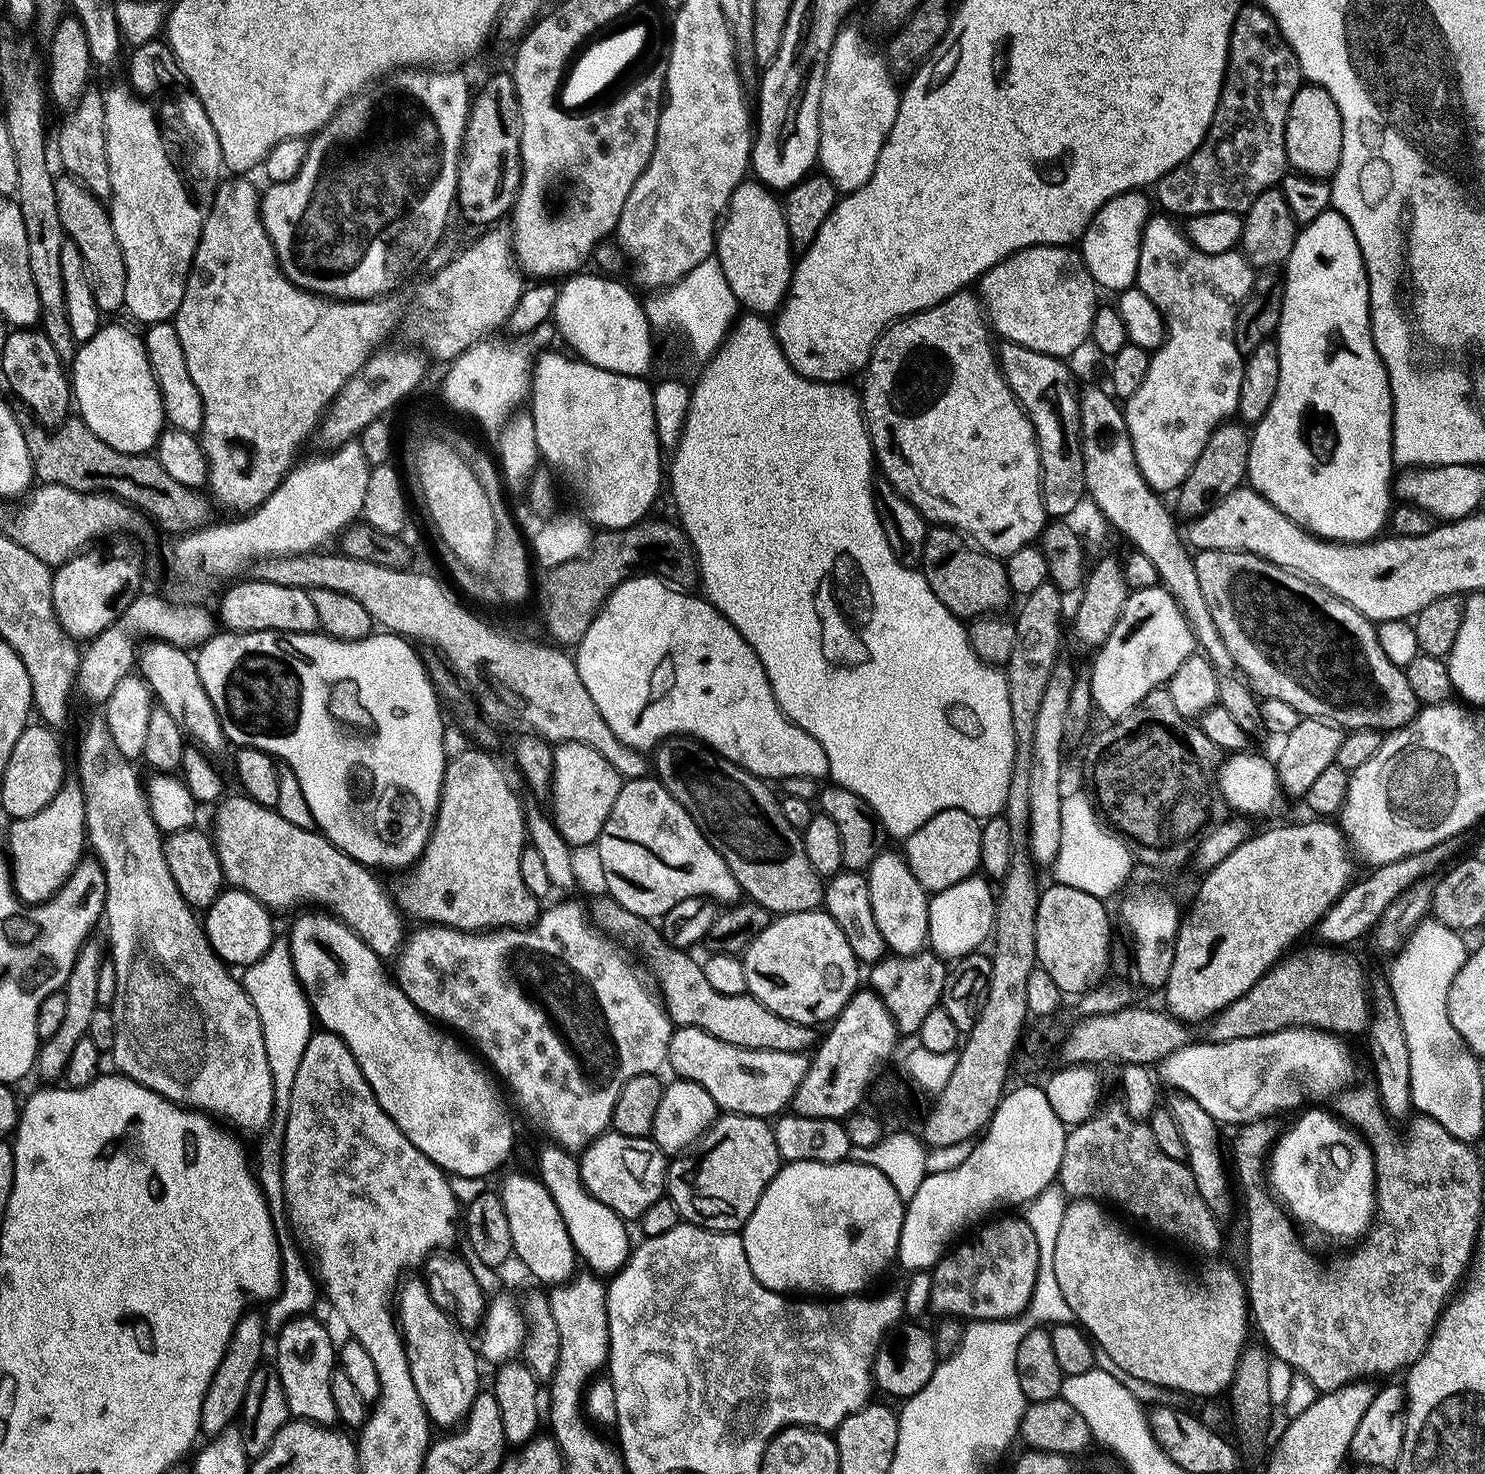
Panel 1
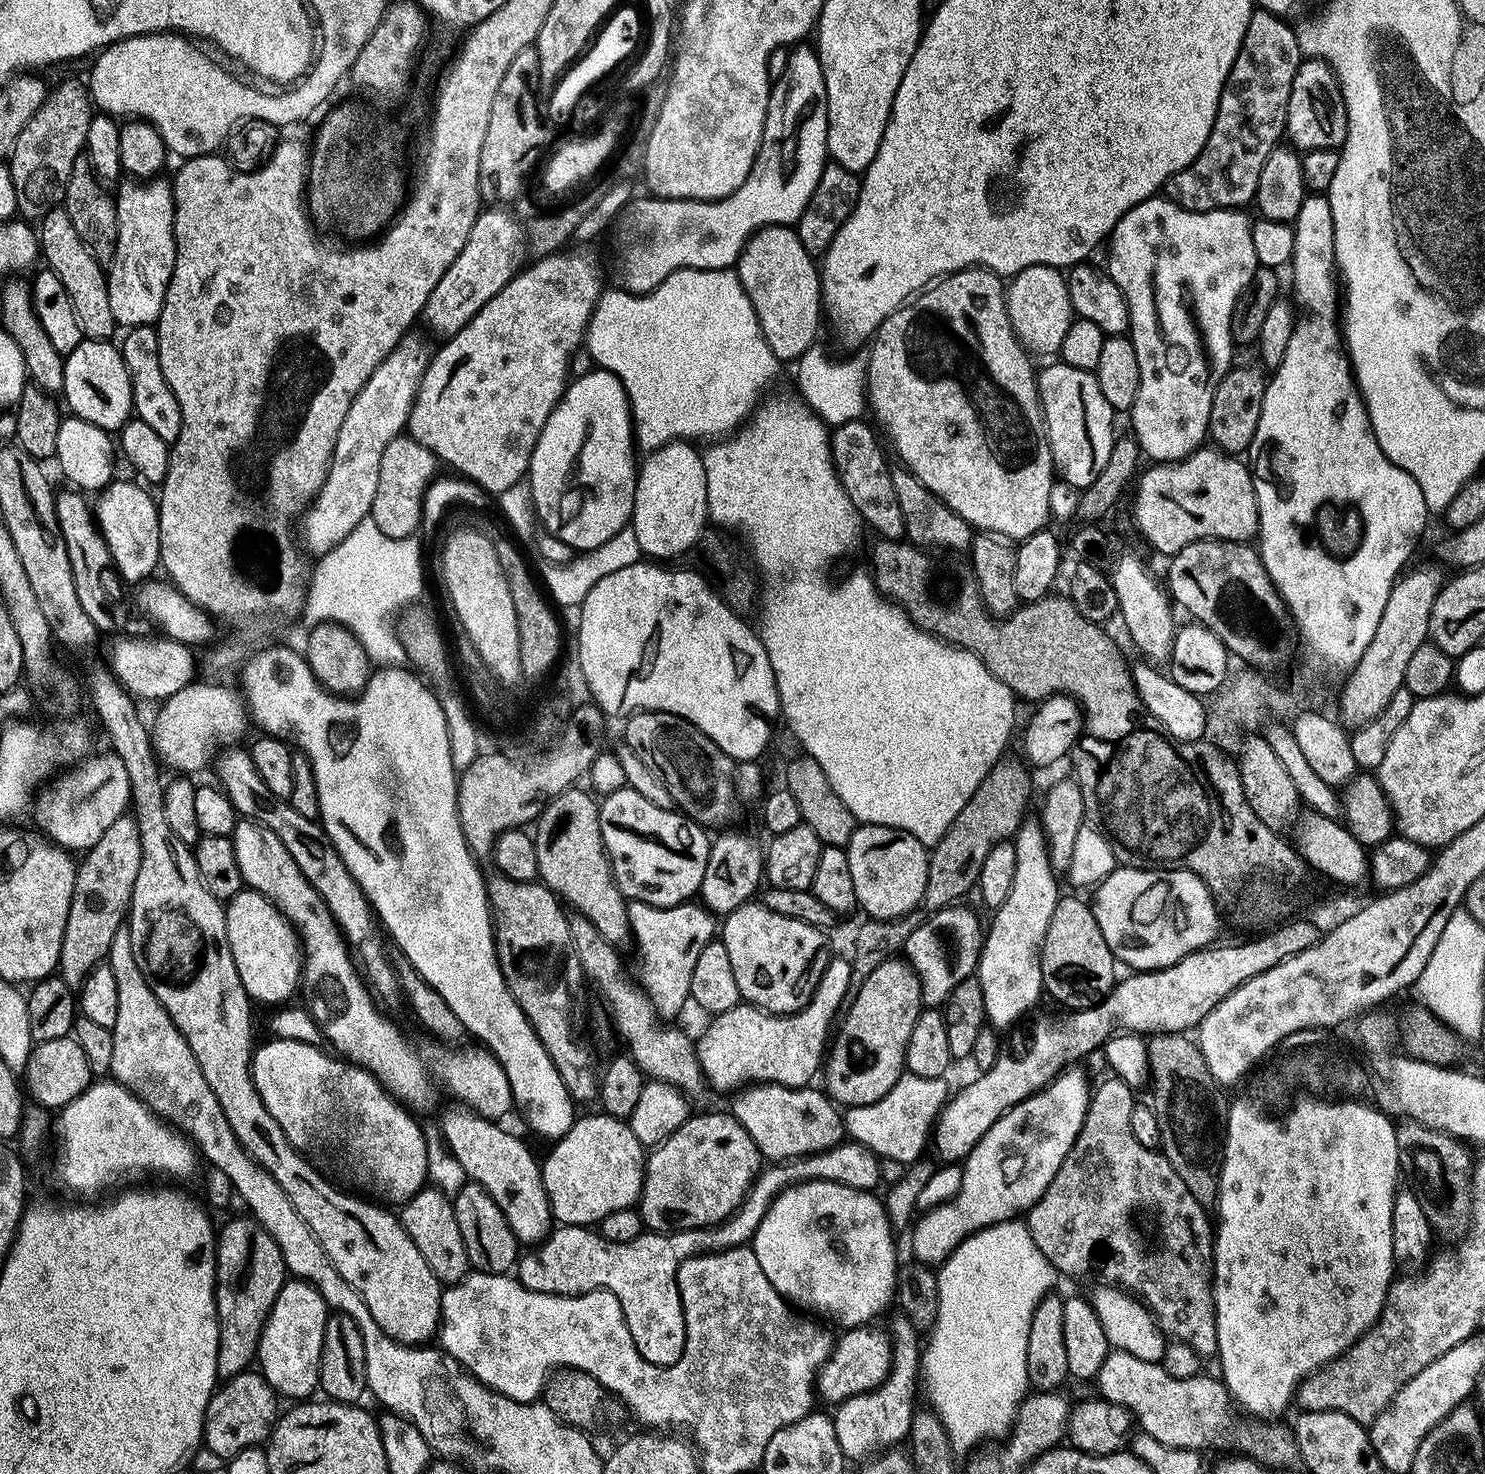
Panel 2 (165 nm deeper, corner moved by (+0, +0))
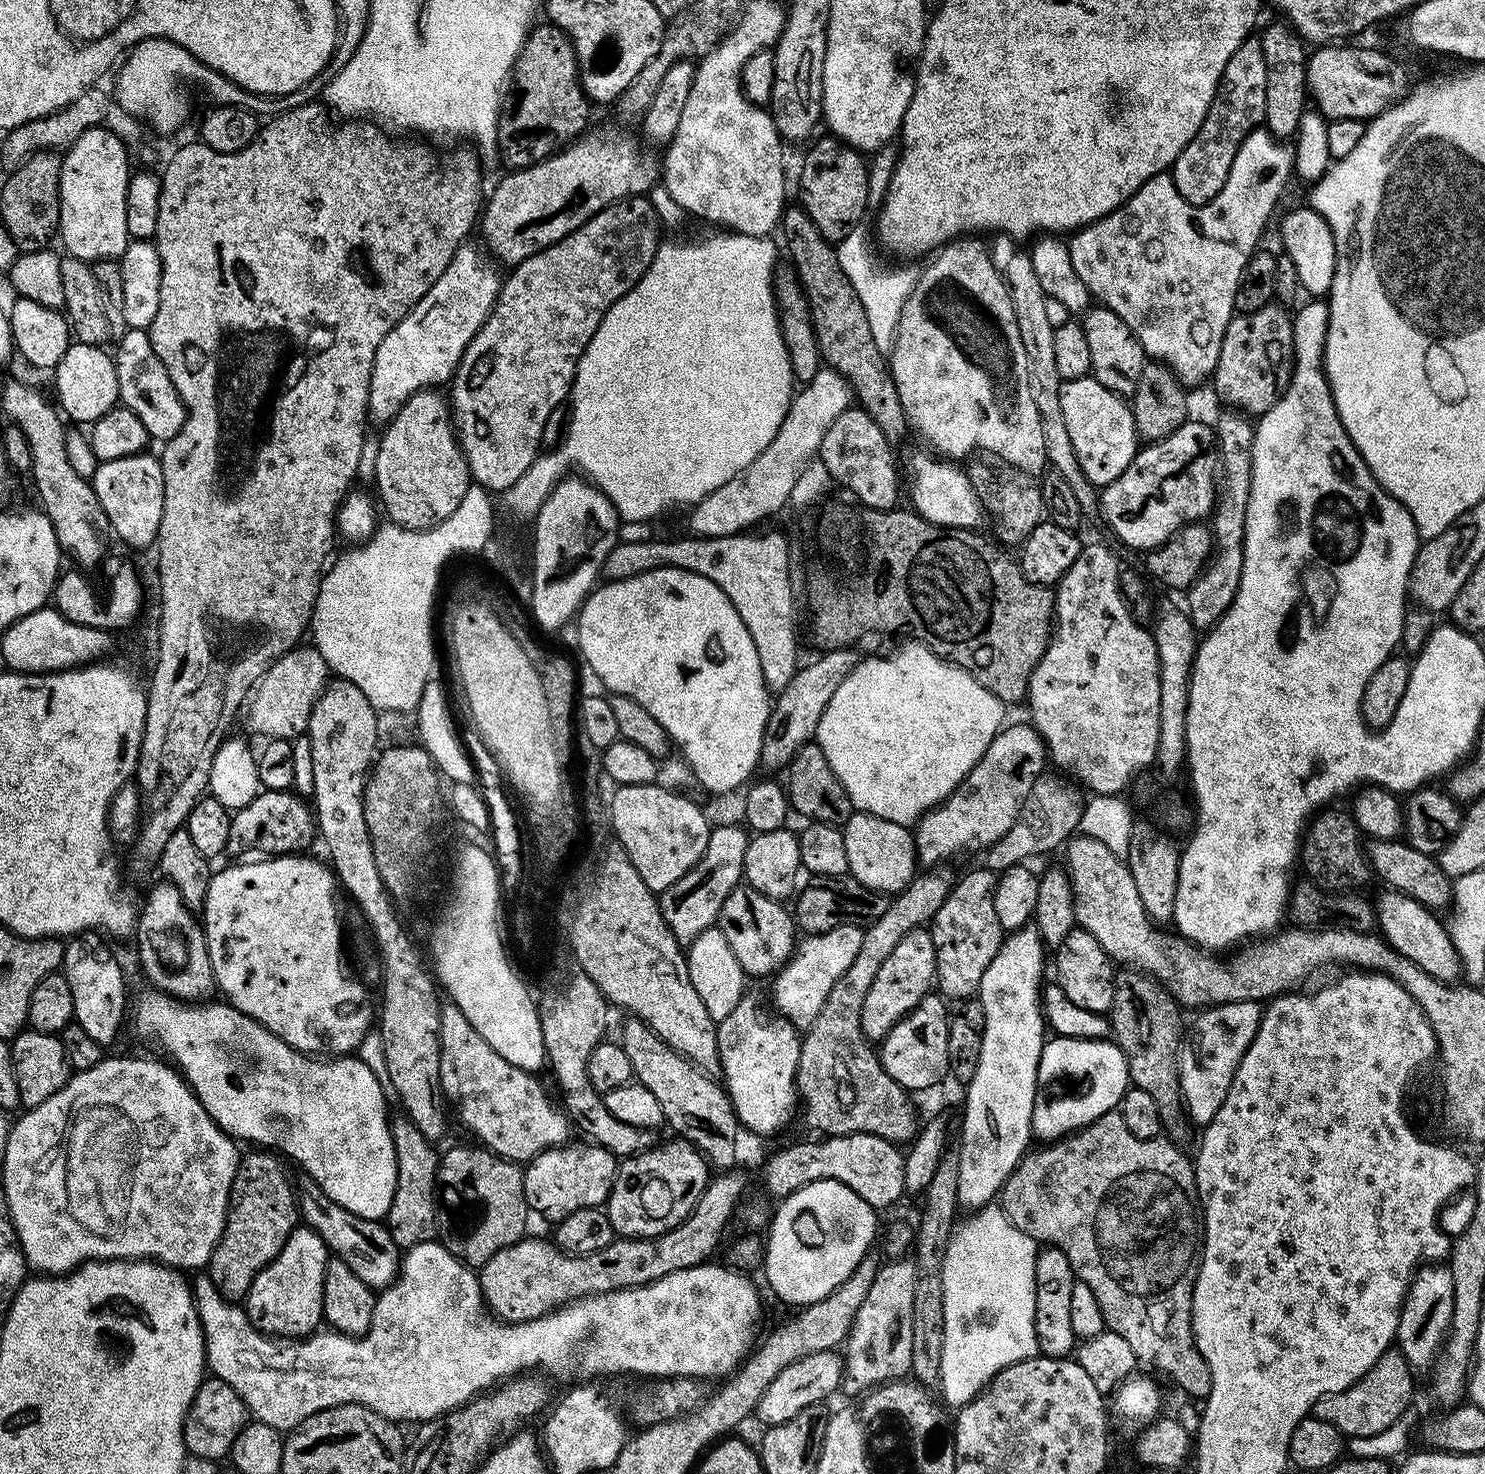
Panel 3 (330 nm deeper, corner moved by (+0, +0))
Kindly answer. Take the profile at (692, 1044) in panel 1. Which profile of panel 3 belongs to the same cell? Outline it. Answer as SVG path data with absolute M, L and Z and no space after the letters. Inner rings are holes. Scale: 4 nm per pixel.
M839 924L834 926L834 930L826 930L822 934L805 935L797 943L792 959L775 973L776 989L772 992L775 1011L798 1030L808 1029L814 1018L818 1018L818 1010L822 1010L826 994L834 990L834 982L850 970L850 962L854 962L858 955L863 937L864 928L859 924Z

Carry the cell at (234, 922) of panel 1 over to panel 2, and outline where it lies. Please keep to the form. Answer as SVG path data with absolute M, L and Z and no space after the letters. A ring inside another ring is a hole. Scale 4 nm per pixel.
M242 890L227 901L226 934L230 942L230 954L234 954L234 966L238 966L238 978L242 978L242 986L248 991L253 1001L261 1000L264 1004L283 1005L302 984L302 945L294 925L275 907L262 893L253 890Z

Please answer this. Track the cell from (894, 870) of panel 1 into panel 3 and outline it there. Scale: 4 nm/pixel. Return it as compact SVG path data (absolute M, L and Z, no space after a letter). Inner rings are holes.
M853 811L842 826L849 875L875 892L892 896L908 885L918 870L913 833L907 825L878 818L869 812Z

